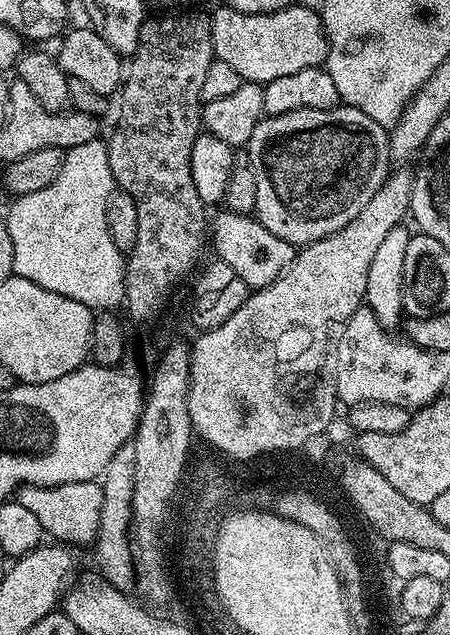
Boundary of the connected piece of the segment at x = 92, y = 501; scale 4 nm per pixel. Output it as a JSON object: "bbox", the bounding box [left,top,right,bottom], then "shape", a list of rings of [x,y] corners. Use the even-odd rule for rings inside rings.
{"bbox":[17,479,103,545],"shape":[[[86,479],[80,483],[66,483],[56,487],[20,487],[17,501],[37,516],[41,529],[55,538],[52,540],[63,545],[94,544],[99,533],[103,505],[103,489],[98,482]]]}

